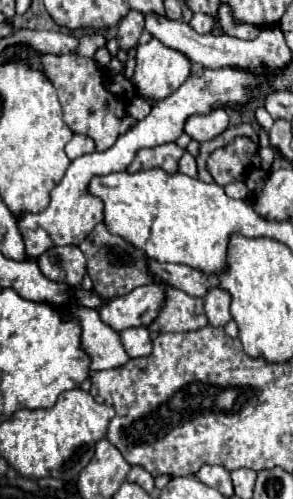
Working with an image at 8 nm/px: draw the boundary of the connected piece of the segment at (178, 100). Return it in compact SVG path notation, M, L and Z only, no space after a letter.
M262 64L262 72L252 72L246 68L232 68L232 66L202 68L198 72L192 72L192 76L188 76L188 80L176 92L172 92L164 100L158 100L144 120L138 120L132 128L128 128L128 132L118 136L112 148L104 152L84 154L72 160L60 184L52 190L52 200L48 208L38 214L24 214L18 220L18 228L24 238L28 258L36 260L42 252L46 252L52 246L68 246L68 244L78 246L92 232L92 228L104 220L102 200L88 192L88 184L94 176L124 172L140 148L154 148L160 144L176 142L184 134L184 122L194 114L208 114L216 108L244 108L252 100L252 90L272 80L274 74L266 74L266 72L268 68L264 64Z

